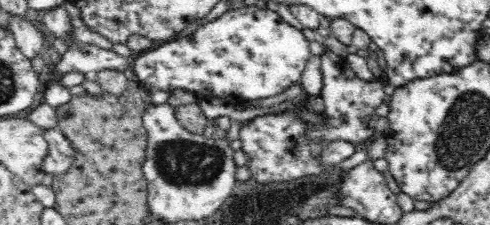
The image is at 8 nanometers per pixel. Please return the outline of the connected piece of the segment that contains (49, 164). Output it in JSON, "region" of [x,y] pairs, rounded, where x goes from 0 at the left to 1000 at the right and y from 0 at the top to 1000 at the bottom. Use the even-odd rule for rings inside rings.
{"region":[[[90,573],[88,600],[100,631],[100,689],[92,698],[88,751],[100,778],[133,778],[149,733],[157,667],[120,573]]]}

